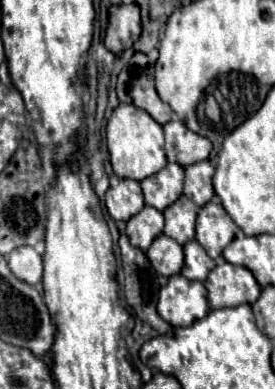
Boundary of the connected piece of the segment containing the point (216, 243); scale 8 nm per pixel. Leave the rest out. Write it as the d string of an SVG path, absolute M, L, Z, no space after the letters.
M213 199L205 207L199 209L197 217L197 233L195 239L201 243L201 247L209 253L209 257L219 259L221 249L225 249L235 237L235 223L225 213L223 205Z

